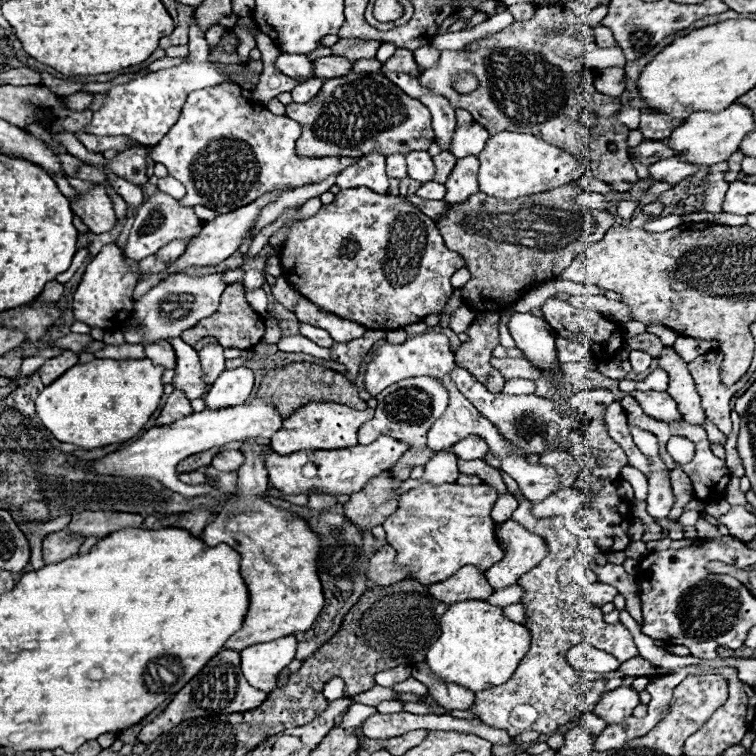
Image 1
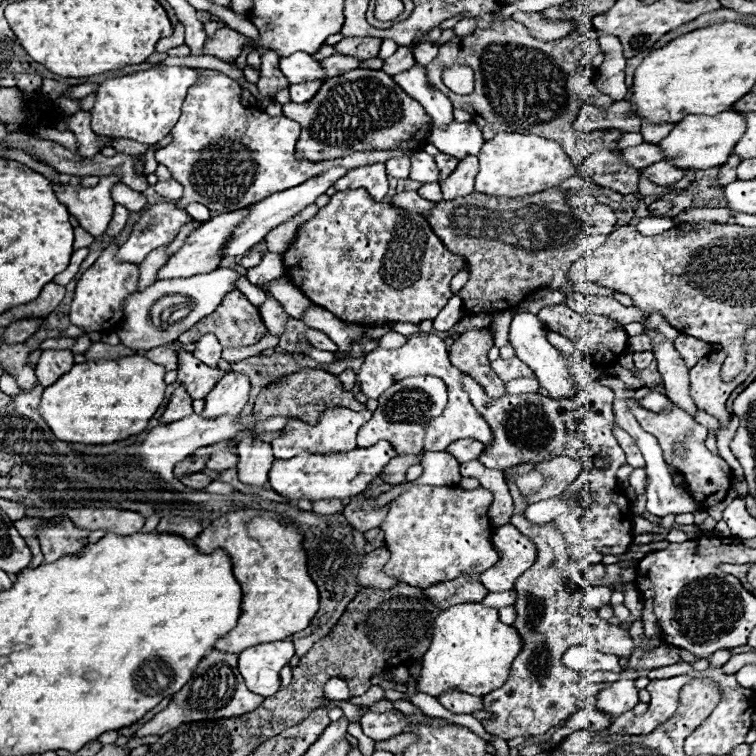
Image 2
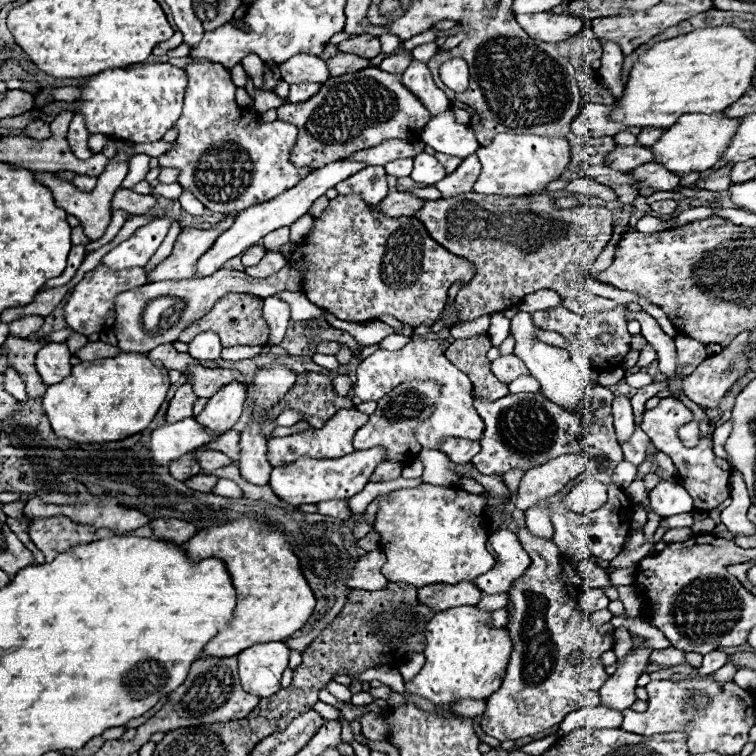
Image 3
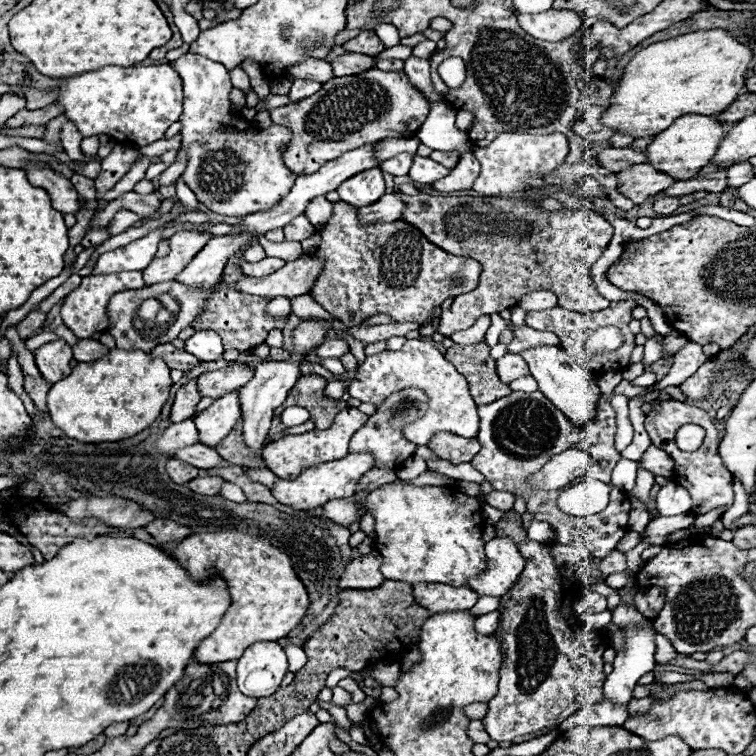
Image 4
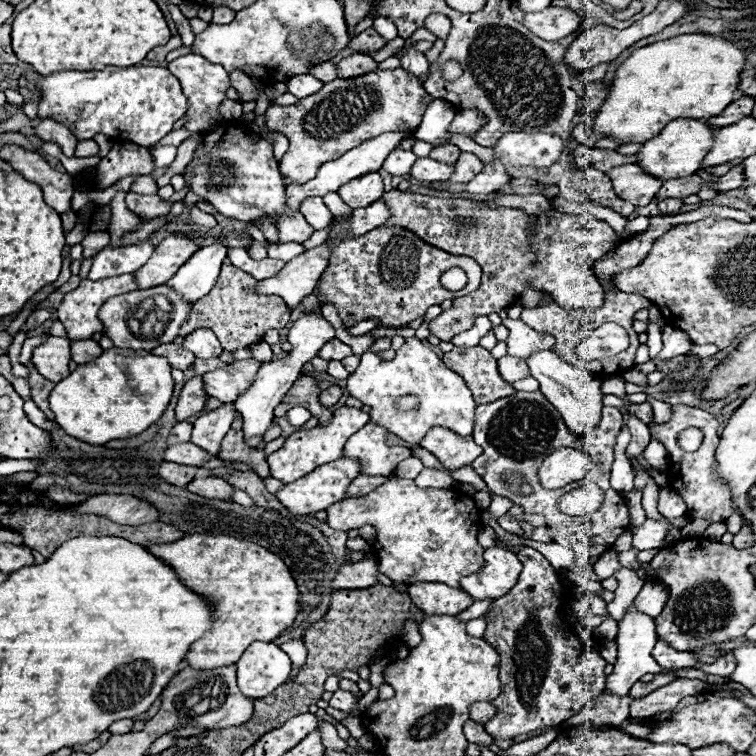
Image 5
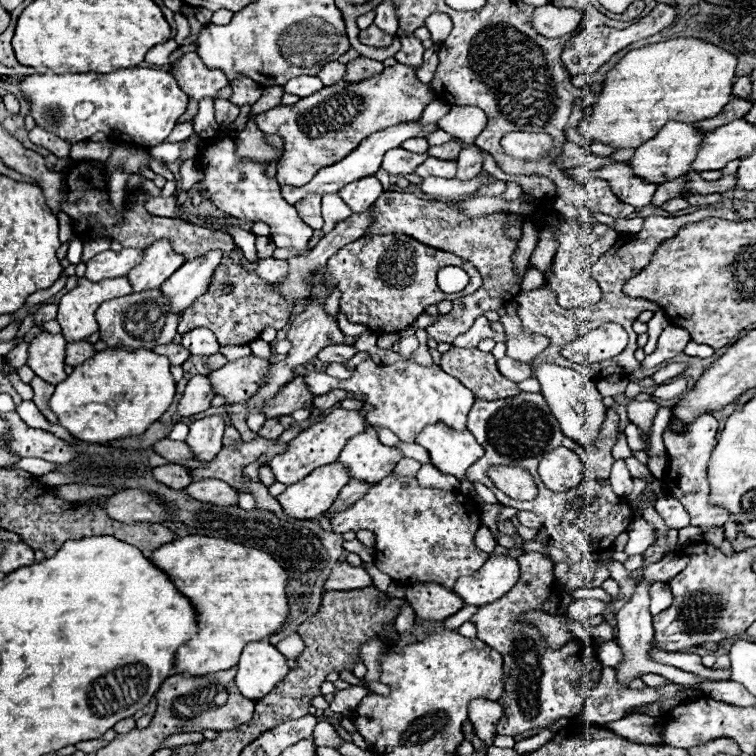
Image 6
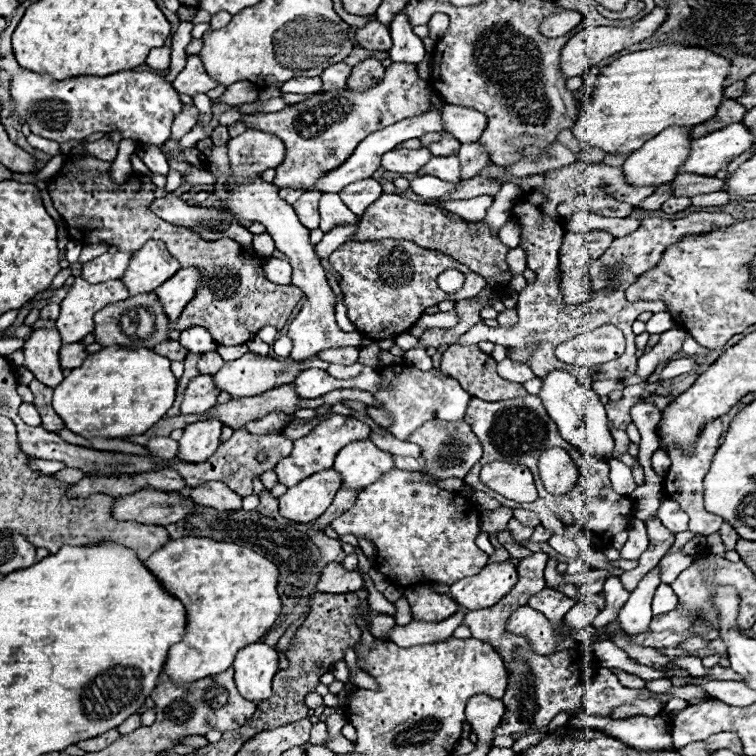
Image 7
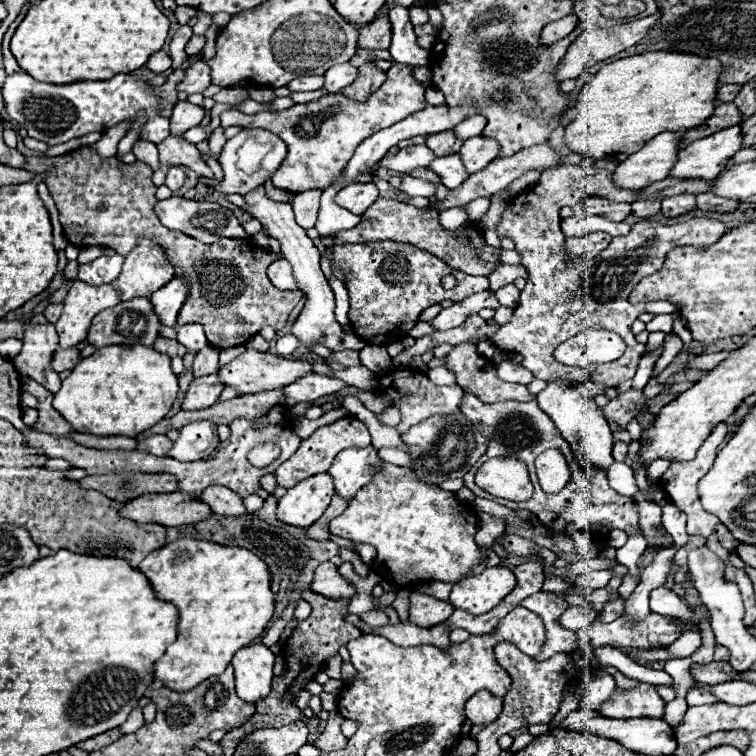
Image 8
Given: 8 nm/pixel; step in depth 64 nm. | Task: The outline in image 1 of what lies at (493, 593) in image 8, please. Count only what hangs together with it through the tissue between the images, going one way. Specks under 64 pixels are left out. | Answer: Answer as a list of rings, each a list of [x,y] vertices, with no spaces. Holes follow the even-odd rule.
[[[506,520],[498,528],[498,540],[506,550],[506,556],[486,570],[488,582],[500,590],[518,582],[534,564],[538,564],[548,554],[548,544],[542,536],[526,530],[516,520]]]

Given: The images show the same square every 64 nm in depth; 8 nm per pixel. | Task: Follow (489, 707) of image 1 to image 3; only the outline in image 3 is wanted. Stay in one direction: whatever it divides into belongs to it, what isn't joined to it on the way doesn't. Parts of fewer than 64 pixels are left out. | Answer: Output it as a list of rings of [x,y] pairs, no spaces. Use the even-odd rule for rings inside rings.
[[[526,526],[518,528],[518,538],[532,556],[532,564],[508,590],[510,622],[506,630],[512,636],[514,650],[506,678],[486,700],[486,712],[480,720],[484,732],[500,742],[544,732],[560,724],[574,710],[599,705],[598,691],[593,690],[593,695],[586,696],[594,688],[592,666],[570,666],[566,658],[576,650],[588,650],[592,652],[592,662],[598,664],[600,654],[614,650],[616,644],[616,628],[612,624],[596,626],[578,608],[578,596],[588,586],[578,584],[580,580],[574,568],[562,558],[554,538],[538,538]]]

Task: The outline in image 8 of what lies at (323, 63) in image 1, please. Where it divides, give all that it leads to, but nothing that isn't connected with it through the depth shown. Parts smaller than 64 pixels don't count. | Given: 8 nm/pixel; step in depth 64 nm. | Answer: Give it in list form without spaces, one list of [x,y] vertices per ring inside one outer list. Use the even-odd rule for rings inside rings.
[[[366,62],[358,68],[358,78],[354,80],[354,84],[350,84],[350,88],[344,88],[342,92],[354,100],[366,100],[370,96],[370,92],[378,90],[386,80],[386,74],[376,66],[376,62]]]

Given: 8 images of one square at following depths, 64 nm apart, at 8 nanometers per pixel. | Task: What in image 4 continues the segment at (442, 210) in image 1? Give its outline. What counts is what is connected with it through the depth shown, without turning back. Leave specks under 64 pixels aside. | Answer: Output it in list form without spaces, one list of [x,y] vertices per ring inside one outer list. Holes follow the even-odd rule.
[[[386,194],[382,196],[382,200],[360,208],[360,220],[364,224],[374,224],[374,222],[394,222],[398,218],[402,218],[406,208],[406,202],[398,196],[398,194]]]

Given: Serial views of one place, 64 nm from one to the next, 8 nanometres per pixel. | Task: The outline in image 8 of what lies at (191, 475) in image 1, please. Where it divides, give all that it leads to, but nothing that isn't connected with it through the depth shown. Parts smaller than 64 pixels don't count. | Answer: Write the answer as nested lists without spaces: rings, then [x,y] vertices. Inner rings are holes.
[[[210,486],[210,488],[204,488],[204,492],[196,496],[204,504],[208,504],[212,512],[216,514],[222,514],[222,516],[244,516],[246,514],[242,498],[236,492],[230,492],[230,488]]]

